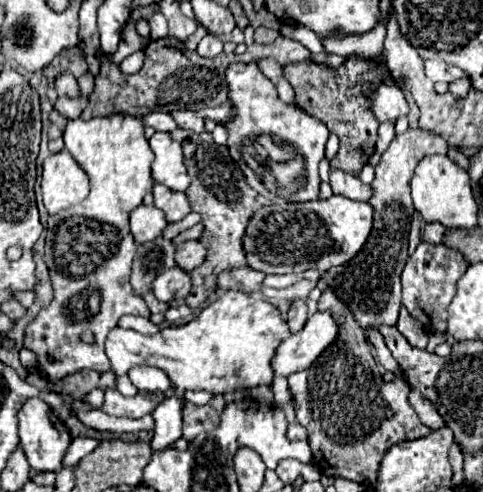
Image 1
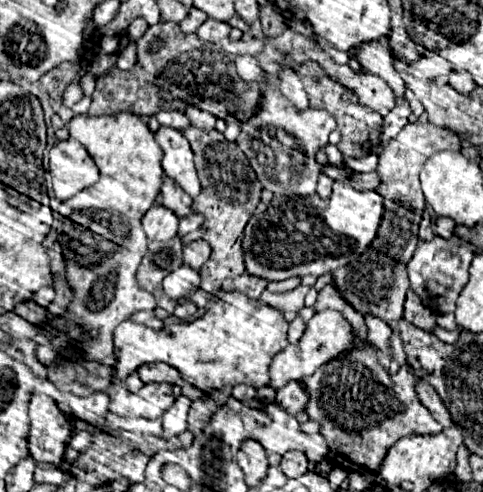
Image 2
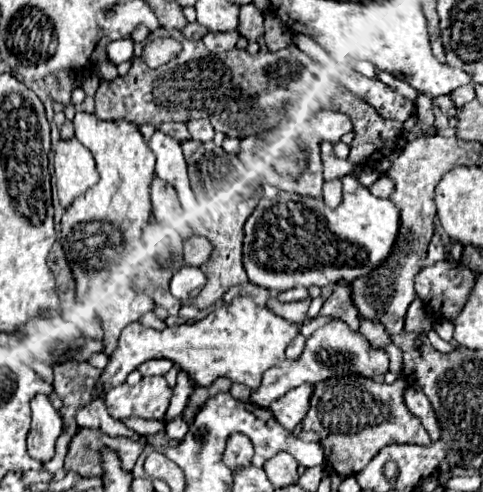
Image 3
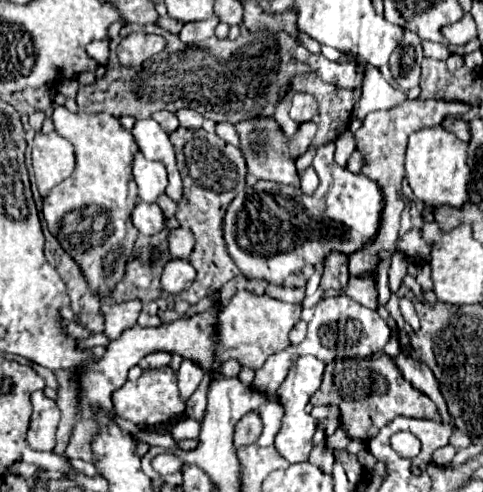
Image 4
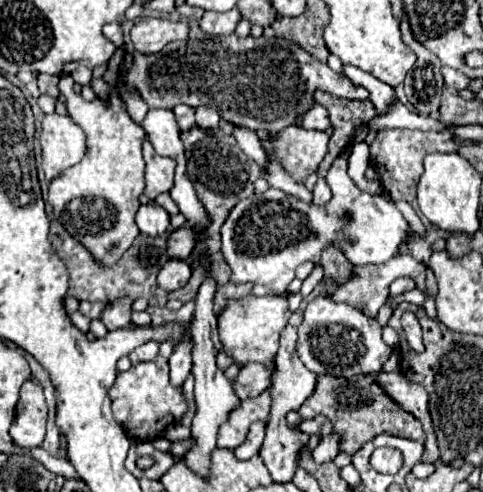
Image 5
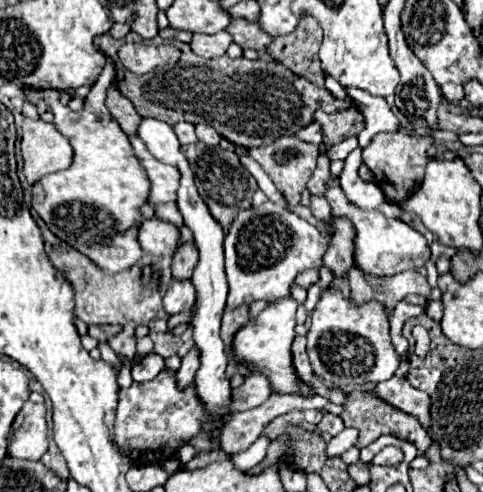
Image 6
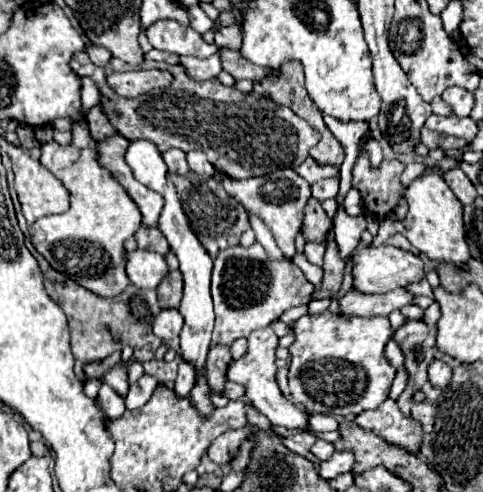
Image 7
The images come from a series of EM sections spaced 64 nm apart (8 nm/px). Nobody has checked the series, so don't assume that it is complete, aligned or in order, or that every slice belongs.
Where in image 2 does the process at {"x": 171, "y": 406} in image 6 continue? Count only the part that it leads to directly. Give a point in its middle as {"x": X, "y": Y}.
{"x": 151, "y": 401}

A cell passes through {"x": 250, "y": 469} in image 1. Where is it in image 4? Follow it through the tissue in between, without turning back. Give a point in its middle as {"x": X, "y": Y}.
{"x": 248, "y": 432}

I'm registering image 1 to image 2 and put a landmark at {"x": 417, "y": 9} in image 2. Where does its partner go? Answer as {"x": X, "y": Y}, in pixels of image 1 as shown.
{"x": 414, "y": 9}

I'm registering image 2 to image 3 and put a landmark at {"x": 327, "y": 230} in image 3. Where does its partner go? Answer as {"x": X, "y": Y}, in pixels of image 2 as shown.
{"x": 321, "y": 226}

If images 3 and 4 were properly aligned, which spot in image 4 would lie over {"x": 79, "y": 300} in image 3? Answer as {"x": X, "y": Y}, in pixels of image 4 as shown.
{"x": 77, "y": 286}

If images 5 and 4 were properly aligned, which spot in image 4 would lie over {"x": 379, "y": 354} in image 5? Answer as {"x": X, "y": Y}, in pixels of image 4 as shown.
{"x": 382, "y": 339}

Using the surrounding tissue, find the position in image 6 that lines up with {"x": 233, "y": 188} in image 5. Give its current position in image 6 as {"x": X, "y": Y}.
{"x": 237, "y": 201}

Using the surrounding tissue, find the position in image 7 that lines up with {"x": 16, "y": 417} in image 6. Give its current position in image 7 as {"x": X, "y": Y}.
{"x": 21, "y": 471}

